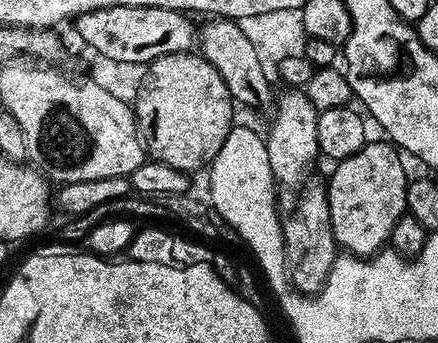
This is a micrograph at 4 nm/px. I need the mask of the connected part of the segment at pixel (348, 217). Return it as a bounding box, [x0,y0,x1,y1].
[327,139,410,257]

